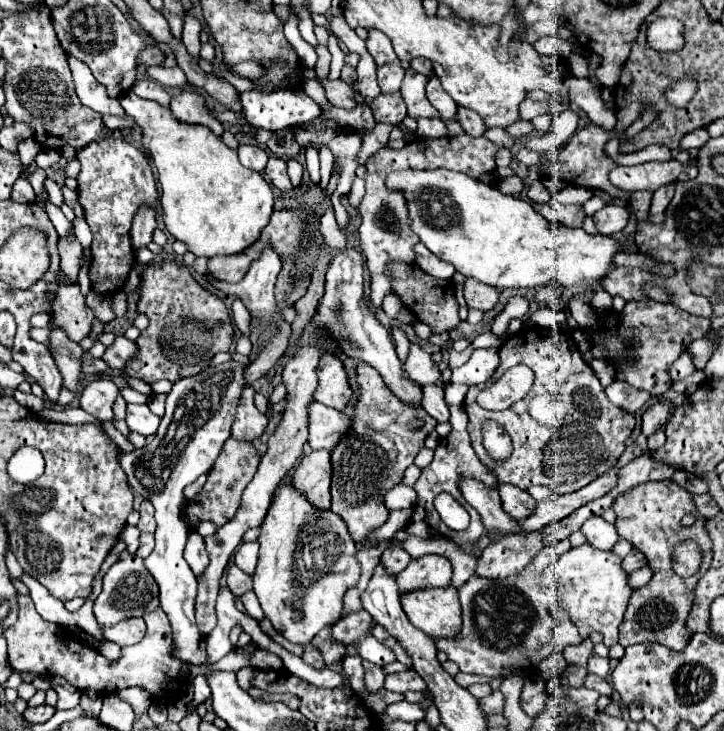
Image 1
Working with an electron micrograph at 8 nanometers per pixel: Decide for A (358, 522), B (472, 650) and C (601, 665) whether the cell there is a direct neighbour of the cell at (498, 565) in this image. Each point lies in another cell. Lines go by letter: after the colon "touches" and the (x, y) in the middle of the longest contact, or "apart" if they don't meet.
A: apart
B: touches (509, 575)
C: apart

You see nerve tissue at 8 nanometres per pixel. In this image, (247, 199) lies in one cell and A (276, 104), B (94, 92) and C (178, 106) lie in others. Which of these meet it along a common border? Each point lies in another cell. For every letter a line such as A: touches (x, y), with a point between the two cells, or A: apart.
A: apart
B: touches (122, 106)
C: touches (193, 124)

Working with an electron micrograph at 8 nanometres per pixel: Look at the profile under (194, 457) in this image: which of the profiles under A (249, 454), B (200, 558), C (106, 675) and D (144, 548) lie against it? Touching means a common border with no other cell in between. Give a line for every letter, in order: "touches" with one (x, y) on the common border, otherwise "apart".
A: touches (218, 455)
B: touches (186, 560)
C: touches (170, 635)
D: touches (153, 546)

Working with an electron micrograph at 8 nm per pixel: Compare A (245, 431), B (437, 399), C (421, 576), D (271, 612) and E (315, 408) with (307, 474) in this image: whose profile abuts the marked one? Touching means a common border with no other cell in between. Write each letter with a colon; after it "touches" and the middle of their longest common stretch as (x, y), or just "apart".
A: apart
B: apart
C: apart
D: touches (305, 497)
E: touches (321, 449)

